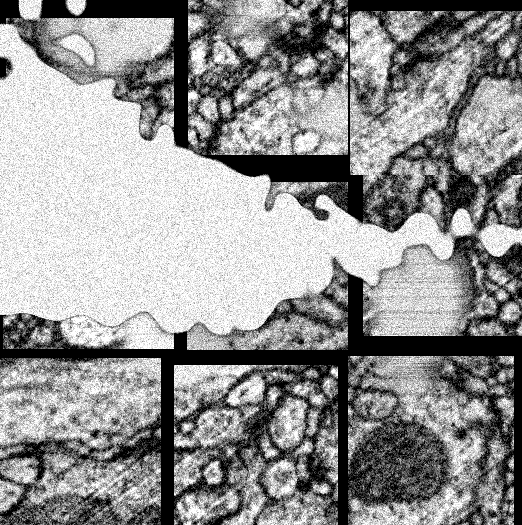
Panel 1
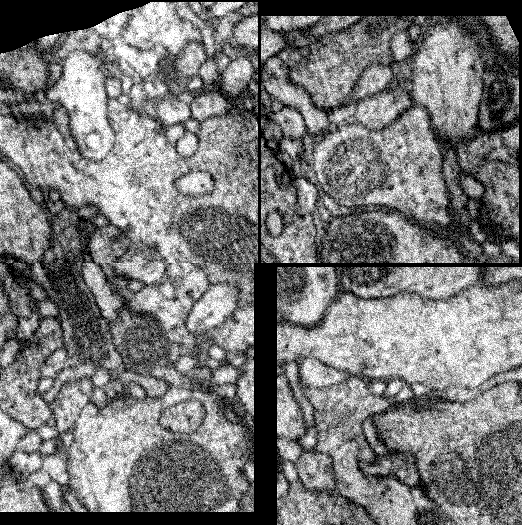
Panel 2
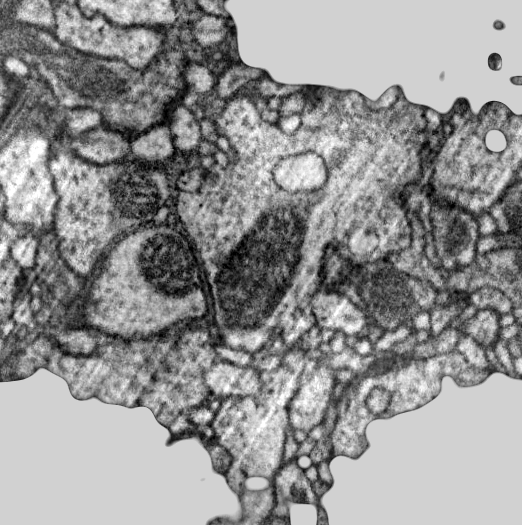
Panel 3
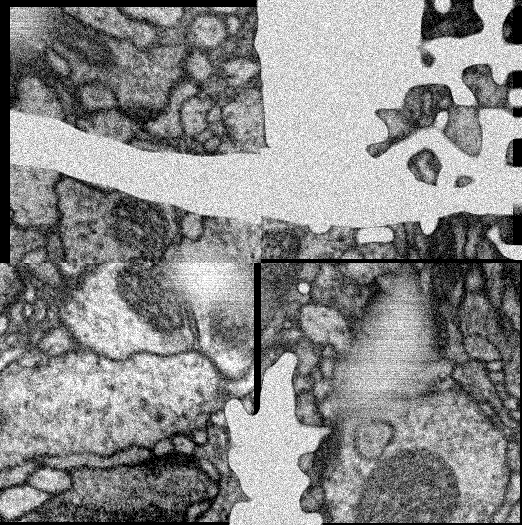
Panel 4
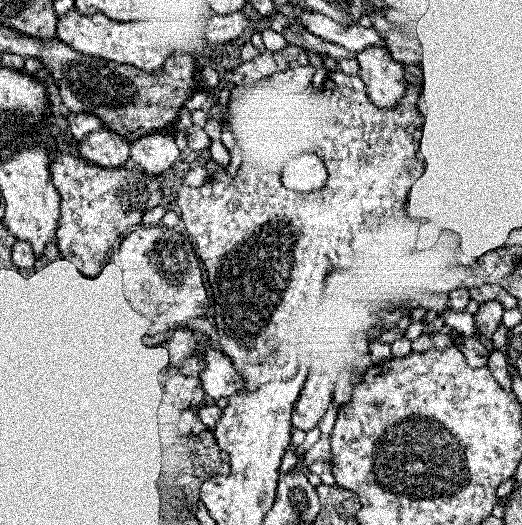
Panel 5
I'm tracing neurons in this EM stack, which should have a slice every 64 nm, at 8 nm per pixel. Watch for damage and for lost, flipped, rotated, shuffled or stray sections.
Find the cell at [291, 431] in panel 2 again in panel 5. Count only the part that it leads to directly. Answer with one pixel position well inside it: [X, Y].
[310, 409]

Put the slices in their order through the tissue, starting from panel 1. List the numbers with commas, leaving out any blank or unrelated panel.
1, 2, 4, 3, 5

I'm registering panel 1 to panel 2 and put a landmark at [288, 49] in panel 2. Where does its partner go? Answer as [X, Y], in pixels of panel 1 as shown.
[163, 74]

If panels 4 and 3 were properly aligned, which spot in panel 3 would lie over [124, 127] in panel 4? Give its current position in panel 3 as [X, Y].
[112, 143]

